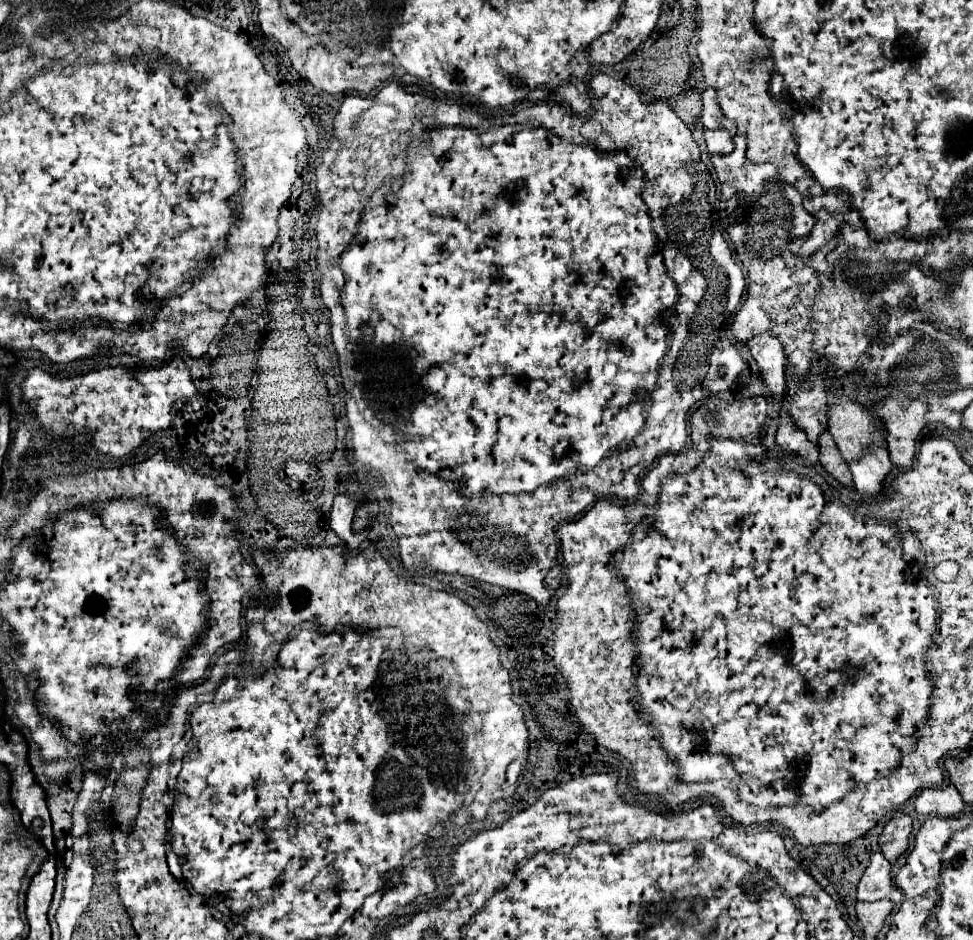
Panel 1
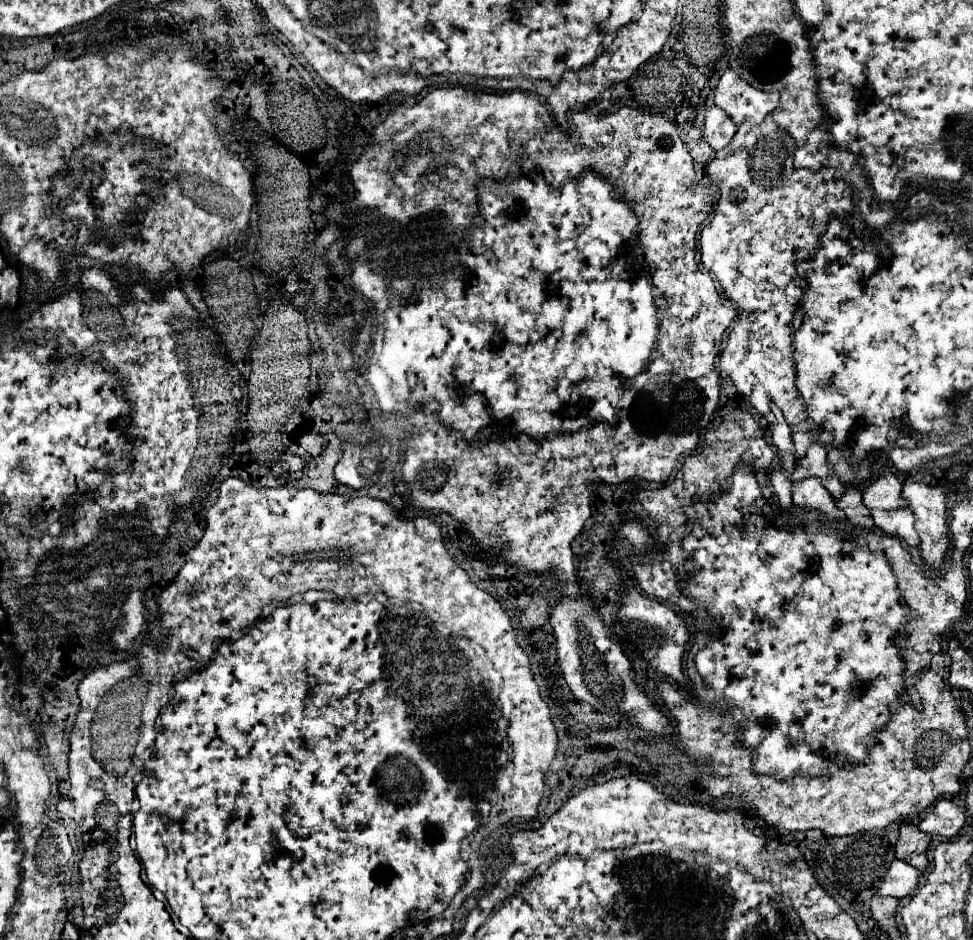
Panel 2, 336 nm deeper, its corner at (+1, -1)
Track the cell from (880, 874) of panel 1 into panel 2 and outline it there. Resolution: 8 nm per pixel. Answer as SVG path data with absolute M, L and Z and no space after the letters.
M894 859L890 869L888 869L888 875L884 877L882 885L878 887L876 895L890 895L890 897L908 897L914 887L918 885L918 877L920 877L920 871L900 859Z

